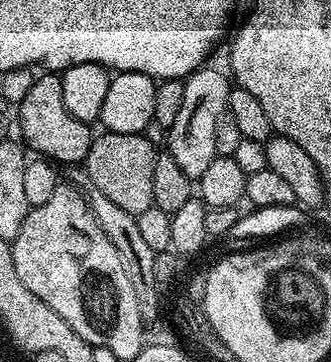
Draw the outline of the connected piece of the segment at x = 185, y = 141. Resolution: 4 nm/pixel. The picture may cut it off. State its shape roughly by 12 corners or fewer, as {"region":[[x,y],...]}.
{"region":[[211,64],[183,82],[166,153],[193,180],[217,156],[232,79]]}

